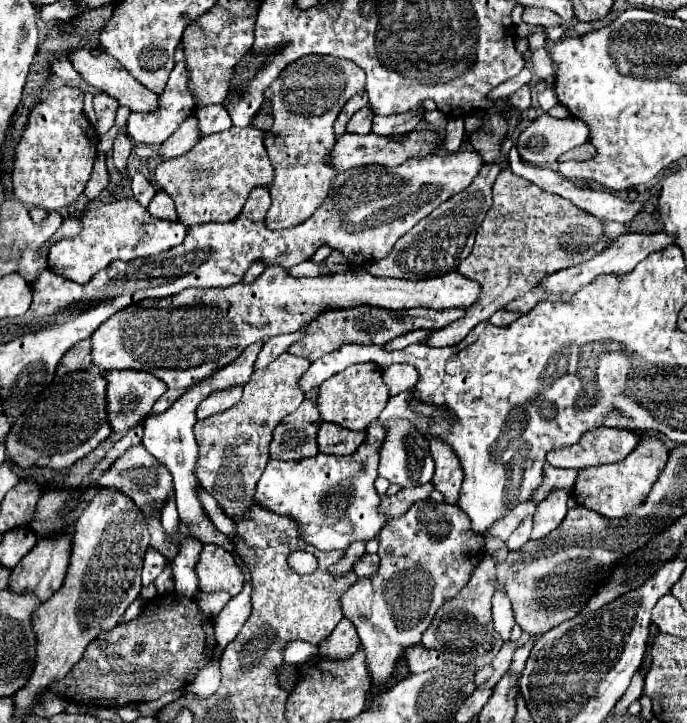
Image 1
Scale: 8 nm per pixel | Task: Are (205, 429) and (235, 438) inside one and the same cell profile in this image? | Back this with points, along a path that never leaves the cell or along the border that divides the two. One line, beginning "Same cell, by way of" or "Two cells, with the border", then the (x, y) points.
Same cell, by way of (223, 436)

